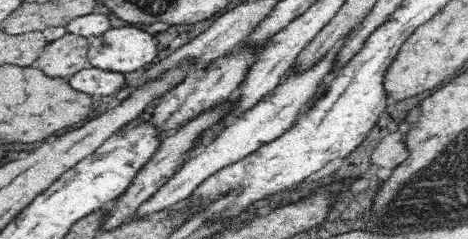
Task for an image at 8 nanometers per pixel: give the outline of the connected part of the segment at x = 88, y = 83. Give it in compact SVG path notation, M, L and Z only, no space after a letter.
M89 68L73 74L69 78L69 86L77 92L94 97L114 96L123 86L123 75L117 71L105 71L99 68Z

